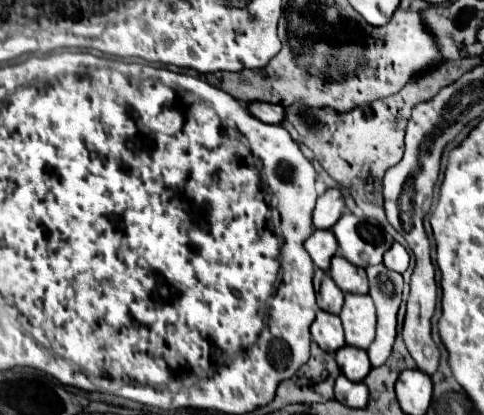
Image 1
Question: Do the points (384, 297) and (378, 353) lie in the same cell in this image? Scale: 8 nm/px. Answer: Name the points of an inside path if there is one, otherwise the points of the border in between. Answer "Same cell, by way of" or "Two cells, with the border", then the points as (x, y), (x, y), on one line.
Same cell, by way of (387, 325)

